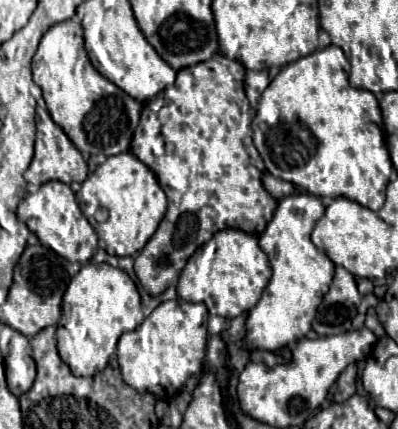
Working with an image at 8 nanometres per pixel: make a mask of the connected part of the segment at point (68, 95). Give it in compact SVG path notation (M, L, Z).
M68 19L48 29L32 59L32 73L34 83L42 89L50 117L54 117L56 125L62 125L82 153L104 153L110 157L128 151L142 105L94 69L84 49L80 21Z

